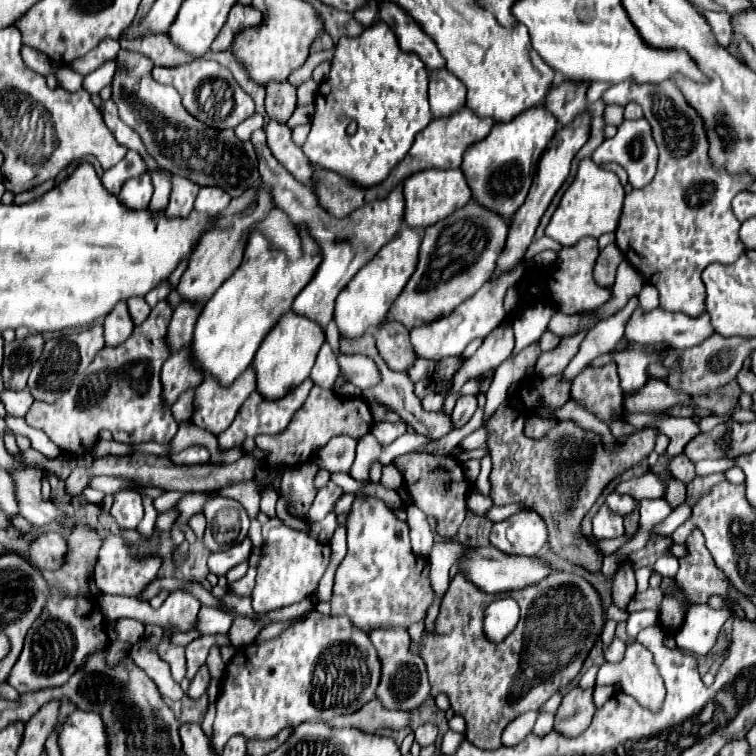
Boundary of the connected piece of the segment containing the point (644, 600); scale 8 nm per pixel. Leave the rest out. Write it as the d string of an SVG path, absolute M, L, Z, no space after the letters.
M648 589L642 595L634 595L632 601L628 603L626 611L632 613L632 611L640 611L640 609L650 609L650 611L656 613L656 609L660 609L662 597L664 597L662 589Z

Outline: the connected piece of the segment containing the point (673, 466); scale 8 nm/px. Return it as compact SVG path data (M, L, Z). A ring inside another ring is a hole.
M680 453L680 455L676 455L676 457L670 459L670 463L668 463L668 473L670 473L674 479L682 481L682 483L690 483L690 481L696 477L694 463L692 463L684 453Z

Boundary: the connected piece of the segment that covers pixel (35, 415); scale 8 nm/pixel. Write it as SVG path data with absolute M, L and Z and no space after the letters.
M166 299L160 301L124 345L104 347L84 375L76 377L58 401L34 401L26 415L26 423L34 429L42 429L52 443L72 457L82 457L92 451L102 429L110 429L120 443L170 443L178 431L178 423L162 399L160 369L170 357L166 333L172 311L174 309Z

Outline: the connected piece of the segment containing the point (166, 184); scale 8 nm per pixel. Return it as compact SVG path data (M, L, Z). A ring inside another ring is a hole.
M166 171L152 173L152 181L154 181L154 195L148 209L153 212L165 210L170 197L170 173Z

